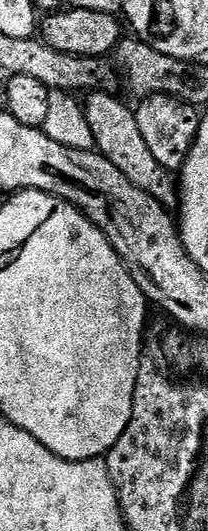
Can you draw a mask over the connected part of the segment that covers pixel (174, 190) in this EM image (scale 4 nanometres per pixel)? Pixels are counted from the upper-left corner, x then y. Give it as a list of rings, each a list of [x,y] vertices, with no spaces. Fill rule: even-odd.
[[[95,91],[88,97],[90,98],[83,105],[84,113],[89,129],[93,132],[96,150],[109,159],[135,187],[153,195],[169,211],[176,210],[179,203],[178,182],[170,170],[157,163],[146,146],[145,139],[138,130],[134,110],[119,101],[120,98],[114,94]]]

